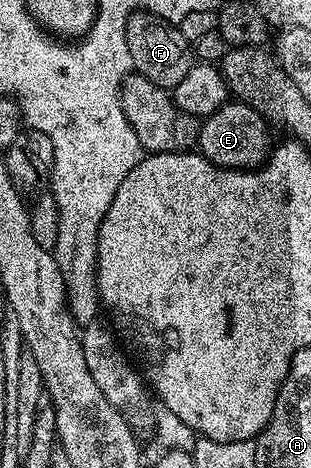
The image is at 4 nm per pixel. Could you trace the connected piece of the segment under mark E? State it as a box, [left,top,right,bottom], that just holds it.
[196,100,271,170]

